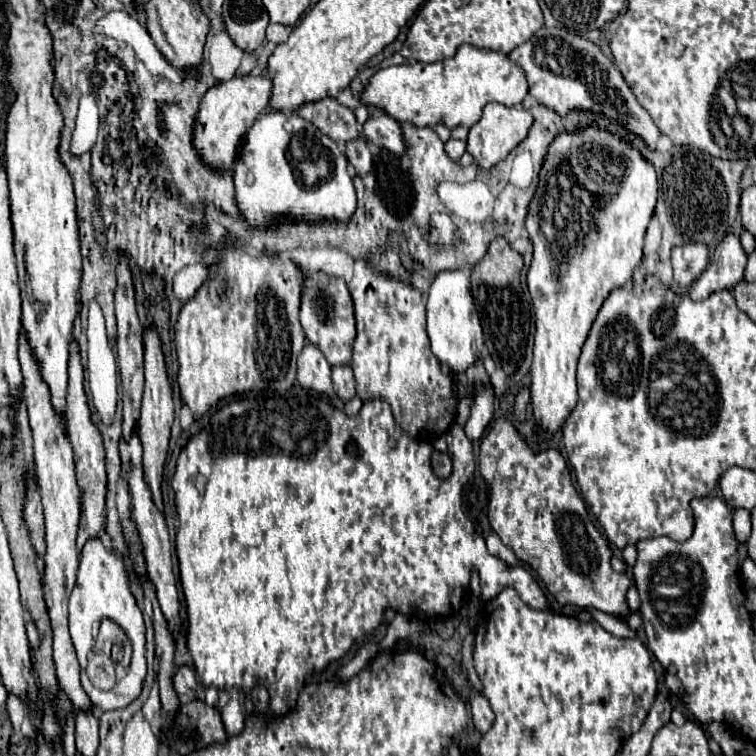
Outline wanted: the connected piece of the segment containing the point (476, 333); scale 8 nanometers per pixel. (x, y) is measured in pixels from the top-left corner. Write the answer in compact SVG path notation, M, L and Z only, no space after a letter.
M467 269L441 271L431 283L427 297L427 335L433 355L441 363L447 363L455 373L467 371L481 357L484 334L479 313L471 297L471 281Z

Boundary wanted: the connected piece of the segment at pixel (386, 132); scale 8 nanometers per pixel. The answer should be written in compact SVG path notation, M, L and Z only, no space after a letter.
M373 111L373 115L369 115L369 119L363 123L363 135L367 141L373 141L375 145L385 147L395 155L405 153L399 123L383 111Z

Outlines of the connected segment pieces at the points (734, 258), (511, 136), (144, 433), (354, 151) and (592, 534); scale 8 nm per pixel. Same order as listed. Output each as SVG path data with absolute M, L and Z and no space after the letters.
M729 233L715 249L713 259L705 273L693 281L689 287L689 297L693 301L701 301L709 297L713 291L733 289L743 279L743 269L747 263L747 255L741 249L739 237Z
M489 103L489 105L485 105L481 121L469 129L467 151L475 157L475 161L481 167L491 169L499 161L503 161L527 137L531 125L533 125L533 115L523 105L505 107L501 103Z
M149 327L149 331L145 333L143 345L145 345L145 391L143 391L143 405L141 405L141 429L139 429L139 437L143 445L143 475L157 511L163 513L161 477L163 477L163 463L169 451L169 437L171 437L175 411L173 411L173 395L167 381L167 371L165 371L165 359L159 347L159 337L153 331L153 327Z
M363 137L351 139L345 143L345 155L349 159L349 163L355 167L357 175L367 175L371 171L371 151L367 147L367 141Z
M499 419L493 425L493 429L489 429L489 433L481 439L479 469L491 489L487 517L491 521L493 531L507 547L515 551L521 563L529 565L529 569L541 579L547 591L553 593L561 605L573 605L581 609L593 607L613 617L629 617L629 605L625 595L631 581L625 573L613 571L609 563L611 561L609 543L599 533L591 513L585 507L585 501L575 491L571 483L571 473L559 451L547 449L541 453L533 453L531 447L515 431L515 427L509 421Z

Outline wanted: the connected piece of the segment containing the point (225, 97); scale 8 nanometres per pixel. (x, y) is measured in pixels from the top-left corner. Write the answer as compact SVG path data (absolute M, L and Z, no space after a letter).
M233 75L227 81L213 85L201 99L201 107L195 119L195 137L197 151L213 167L231 167L235 155L243 141L245 131L253 125L259 113L269 105L273 93L273 81L269 75Z

